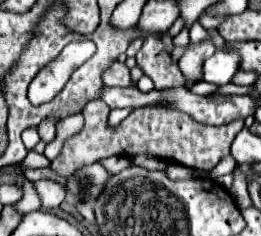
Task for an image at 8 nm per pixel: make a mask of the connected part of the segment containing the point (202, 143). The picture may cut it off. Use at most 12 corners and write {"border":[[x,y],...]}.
{"border":[[90,101],[84,129],[52,169],[64,177],[112,155],[152,153],[212,171],[230,153],[236,119],[200,125],[140,107],[118,125]]}

